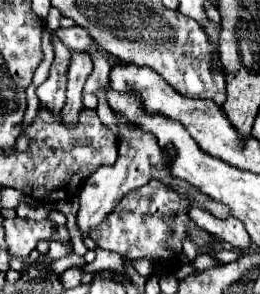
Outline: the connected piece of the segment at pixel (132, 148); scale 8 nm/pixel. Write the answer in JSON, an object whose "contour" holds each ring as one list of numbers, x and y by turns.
{"contour":[[116,116,118,124,120,124,120,150,118,150,118,160,116,164,112,166,104,166,104,168,98,168,84,184,82,192,80,192,80,210,78,210,78,216,76,216,76,226,82,234,82,238,86,238,90,234,90,230,94,230,96,226,102,224,102,220,118,206,118,202,132,190,144,186,146,182,150,180,160,180,164,182,166,186,174,188,174,192,178,192,180,196,184,196,190,204,198,206,198,208,204,208,208,212,212,212,216,218,220,220,228,220,232,214,230,214,230,208,226,208,226,204,222,202,216,202,212,200,210,196,198,192,196,186,192,186,190,182,182,180,182,178,174,178,170,176,166,164,164,164,164,156,162,156,162,150,158,148,158,142,154,140,154,136,146,134,146,132,138,132,136,128,126,128,126,124,122,124,122,116]]}

